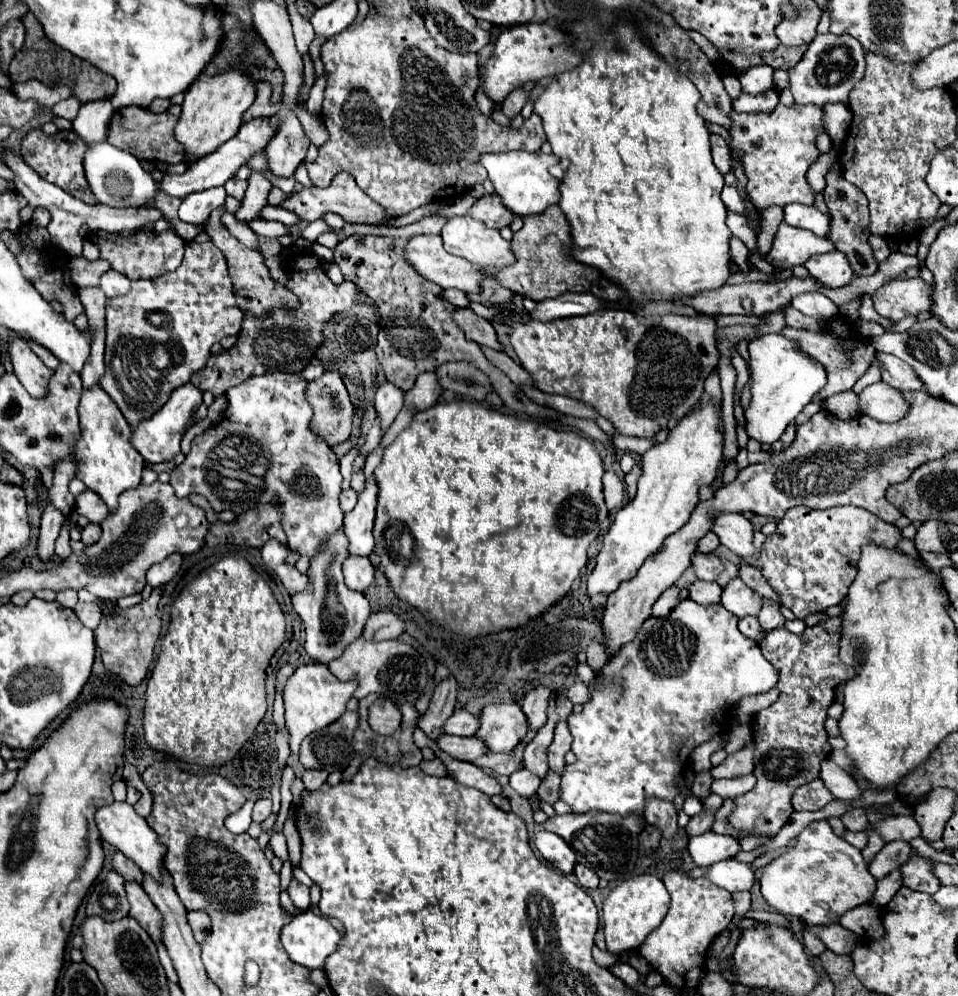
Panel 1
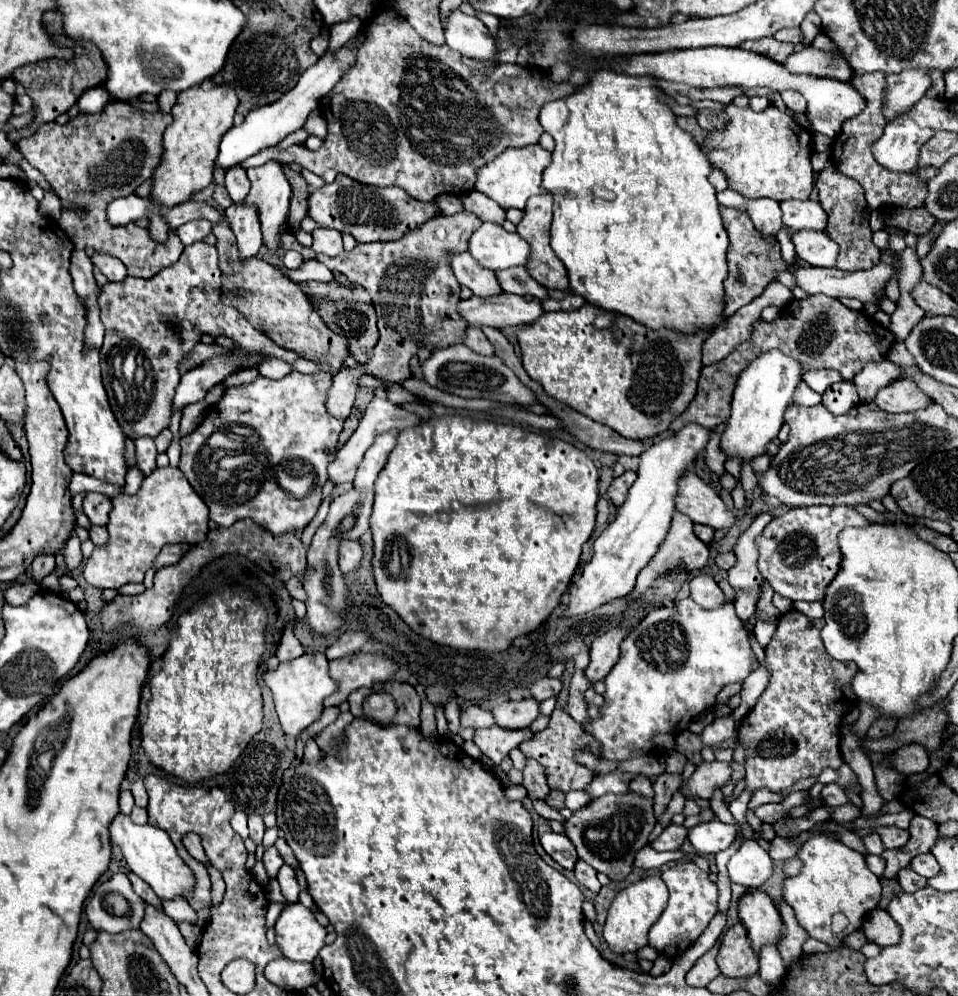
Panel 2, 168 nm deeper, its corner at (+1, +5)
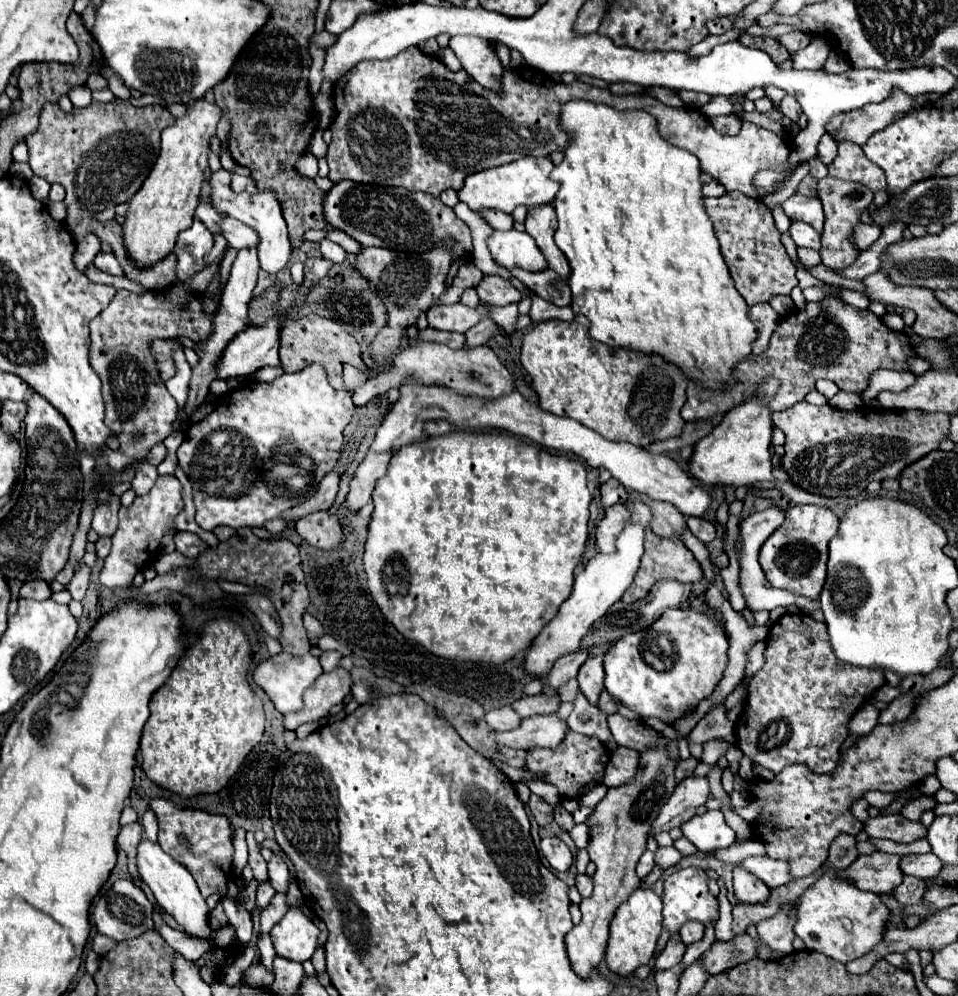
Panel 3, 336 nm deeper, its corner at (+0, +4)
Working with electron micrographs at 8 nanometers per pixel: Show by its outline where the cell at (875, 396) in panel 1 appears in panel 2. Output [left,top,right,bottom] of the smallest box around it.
[874,378,934,412]

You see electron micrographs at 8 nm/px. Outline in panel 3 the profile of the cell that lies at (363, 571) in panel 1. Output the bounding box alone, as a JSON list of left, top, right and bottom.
[297,511,343,551]

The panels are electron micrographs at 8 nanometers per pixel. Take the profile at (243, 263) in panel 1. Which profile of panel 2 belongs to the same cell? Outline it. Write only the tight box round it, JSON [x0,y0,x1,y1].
[212,222,348,374]

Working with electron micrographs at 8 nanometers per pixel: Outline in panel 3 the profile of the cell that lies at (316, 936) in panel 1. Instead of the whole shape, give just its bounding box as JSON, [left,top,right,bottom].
[271,901,319,963]

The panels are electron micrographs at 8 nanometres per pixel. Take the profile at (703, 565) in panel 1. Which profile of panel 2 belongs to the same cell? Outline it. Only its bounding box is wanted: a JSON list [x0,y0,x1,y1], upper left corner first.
[630,512,710,596]

